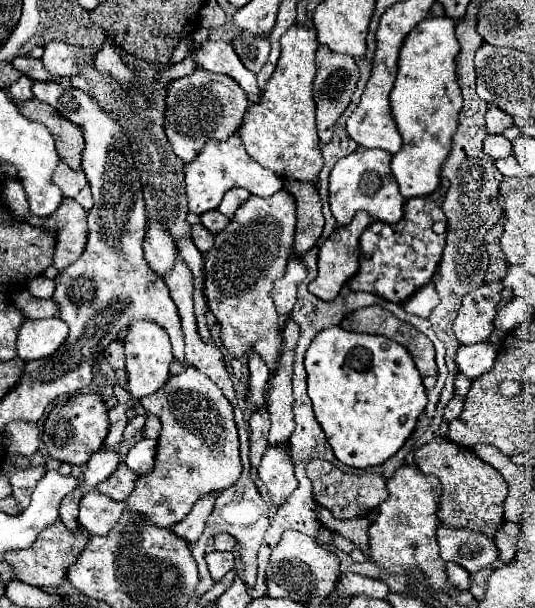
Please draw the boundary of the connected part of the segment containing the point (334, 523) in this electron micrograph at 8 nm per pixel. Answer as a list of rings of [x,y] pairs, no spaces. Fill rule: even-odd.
[[[317,505],[317,513],[319,513],[319,519],[321,519],[321,525],[327,527],[329,531],[335,531],[339,535],[343,535],[347,541],[355,543],[355,545],[367,545],[369,539],[367,539],[367,529],[371,525],[369,519],[365,517],[355,517],[355,519],[337,519],[333,517],[333,513],[321,505]]]

